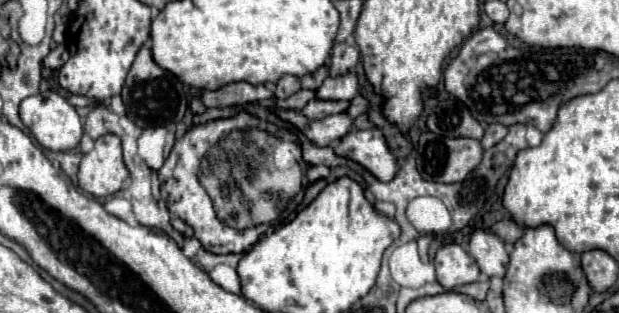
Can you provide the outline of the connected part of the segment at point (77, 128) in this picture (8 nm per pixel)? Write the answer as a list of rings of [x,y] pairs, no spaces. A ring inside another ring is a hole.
[[[52,90],[24,98],[20,102],[20,120],[34,134],[34,138],[38,140],[40,146],[54,150],[54,152],[64,152],[64,150],[76,148],[84,134],[84,126],[82,126],[82,120],[78,116],[76,108],[70,106],[66,98],[62,98],[60,94],[56,94]]]

